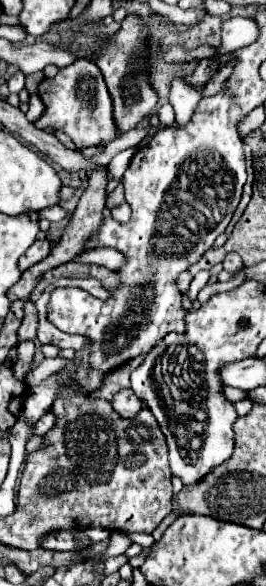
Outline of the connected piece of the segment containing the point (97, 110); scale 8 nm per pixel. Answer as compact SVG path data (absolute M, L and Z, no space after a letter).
M77 59L75 65L61 69L53 79L43 79L39 83L39 97L45 103L45 113L35 121L35 127L53 127L71 137L77 147L107 145L119 133L115 133L115 123L111 119L111 97L105 87L103 75L93 61Z

